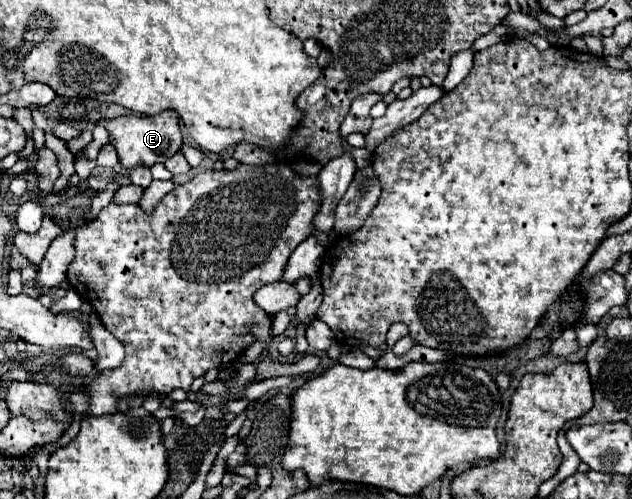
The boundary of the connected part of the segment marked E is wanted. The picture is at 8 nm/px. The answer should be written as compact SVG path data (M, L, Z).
M164 111L156 117L116 117L116 119L104 119L102 125L110 133L110 145L118 153L118 161L124 169L136 169L136 167L152 167L156 163L164 163L168 157L178 153L182 145L182 133L178 125L178 115L172 111Z

